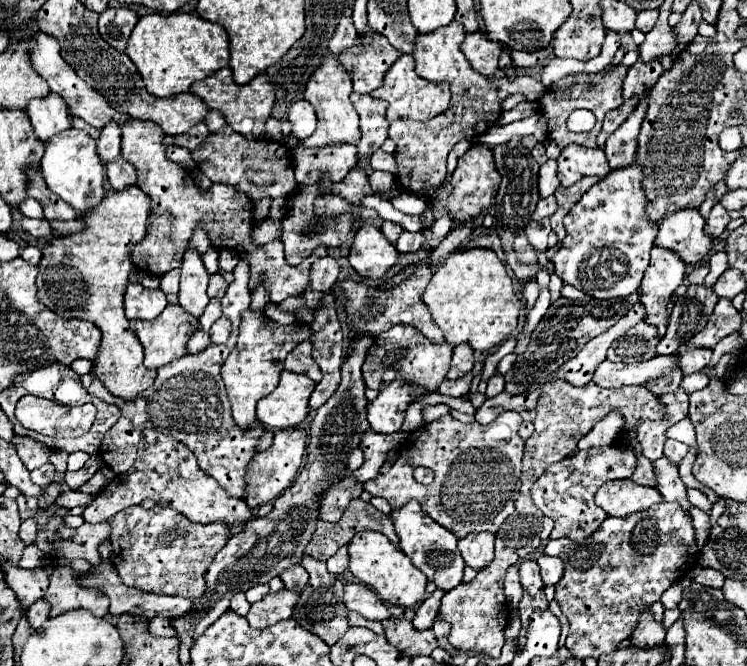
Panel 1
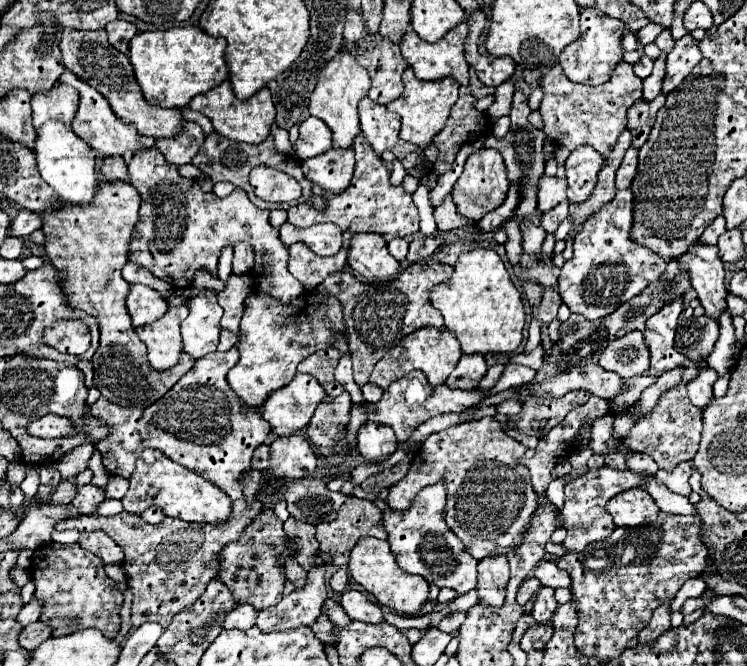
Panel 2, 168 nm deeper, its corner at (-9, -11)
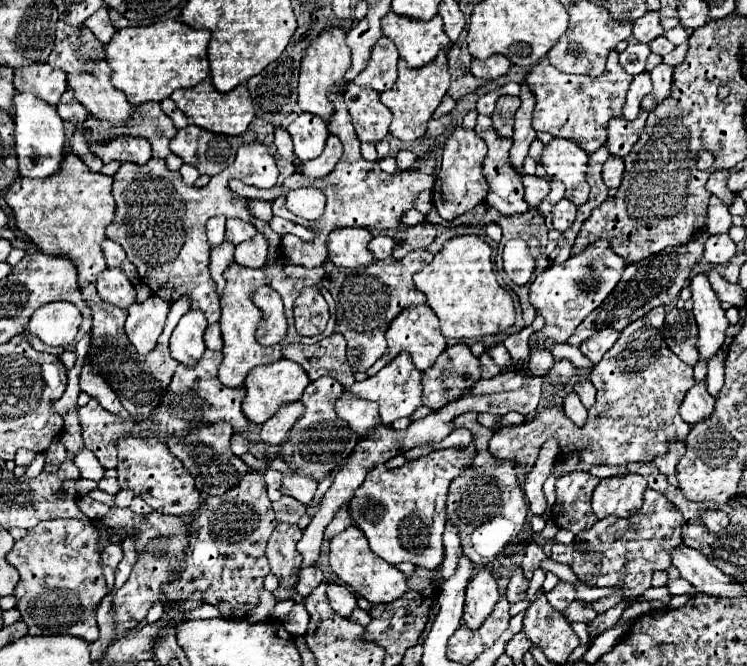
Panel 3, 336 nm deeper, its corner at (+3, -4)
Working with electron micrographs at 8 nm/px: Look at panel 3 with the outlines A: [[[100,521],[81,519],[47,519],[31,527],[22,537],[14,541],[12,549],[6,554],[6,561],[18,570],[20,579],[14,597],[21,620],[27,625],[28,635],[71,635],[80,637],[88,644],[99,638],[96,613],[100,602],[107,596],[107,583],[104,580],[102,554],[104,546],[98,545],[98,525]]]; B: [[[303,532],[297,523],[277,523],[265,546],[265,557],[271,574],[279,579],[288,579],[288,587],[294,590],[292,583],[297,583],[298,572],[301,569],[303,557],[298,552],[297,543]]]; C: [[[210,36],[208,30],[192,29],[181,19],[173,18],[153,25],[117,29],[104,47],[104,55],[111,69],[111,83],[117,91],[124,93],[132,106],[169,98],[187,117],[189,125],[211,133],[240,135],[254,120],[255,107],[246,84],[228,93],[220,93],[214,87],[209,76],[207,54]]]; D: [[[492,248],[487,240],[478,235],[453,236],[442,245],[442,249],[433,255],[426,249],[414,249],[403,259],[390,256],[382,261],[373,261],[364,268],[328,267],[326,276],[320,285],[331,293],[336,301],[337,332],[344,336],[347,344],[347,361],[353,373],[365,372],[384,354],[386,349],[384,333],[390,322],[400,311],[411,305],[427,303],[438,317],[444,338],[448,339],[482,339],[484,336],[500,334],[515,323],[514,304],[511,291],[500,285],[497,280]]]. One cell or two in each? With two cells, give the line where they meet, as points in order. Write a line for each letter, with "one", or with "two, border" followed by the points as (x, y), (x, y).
A: one
B: one
C: two, border (209, 76), (194, 86), (176, 88), (169, 97)
D: two, border (434, 255), (428, 264), (412, 276), (414, 285), (423, 292), (427, 302)

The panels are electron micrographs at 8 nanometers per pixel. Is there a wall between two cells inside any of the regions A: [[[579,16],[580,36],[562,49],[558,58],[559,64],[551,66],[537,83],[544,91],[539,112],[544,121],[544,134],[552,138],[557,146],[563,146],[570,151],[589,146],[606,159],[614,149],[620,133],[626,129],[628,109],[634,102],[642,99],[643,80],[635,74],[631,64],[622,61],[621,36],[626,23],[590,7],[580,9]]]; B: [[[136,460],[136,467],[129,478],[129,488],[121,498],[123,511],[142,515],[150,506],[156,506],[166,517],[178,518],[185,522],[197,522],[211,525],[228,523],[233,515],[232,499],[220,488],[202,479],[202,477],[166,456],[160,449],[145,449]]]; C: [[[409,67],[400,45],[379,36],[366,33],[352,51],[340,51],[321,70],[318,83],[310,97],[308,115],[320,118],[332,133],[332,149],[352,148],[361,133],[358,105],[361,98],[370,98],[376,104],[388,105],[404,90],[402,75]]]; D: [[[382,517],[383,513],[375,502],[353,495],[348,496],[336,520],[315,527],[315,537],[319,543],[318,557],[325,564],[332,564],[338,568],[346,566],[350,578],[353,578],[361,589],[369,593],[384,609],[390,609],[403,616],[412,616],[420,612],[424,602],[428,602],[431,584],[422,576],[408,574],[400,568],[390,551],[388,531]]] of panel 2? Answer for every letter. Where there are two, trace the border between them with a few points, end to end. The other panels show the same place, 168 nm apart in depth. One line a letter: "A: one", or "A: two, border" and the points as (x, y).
A: two, border (621, 61), (605, 81), (595, 85), (573, 81), (559, 64)
B: one
C: two, border (353, 51), (354, 59), (363, 67), (370, 79), (367, 96)
D: two, border (387, 539), (372, 536), (361, 538), (351, 548), (347, 566)

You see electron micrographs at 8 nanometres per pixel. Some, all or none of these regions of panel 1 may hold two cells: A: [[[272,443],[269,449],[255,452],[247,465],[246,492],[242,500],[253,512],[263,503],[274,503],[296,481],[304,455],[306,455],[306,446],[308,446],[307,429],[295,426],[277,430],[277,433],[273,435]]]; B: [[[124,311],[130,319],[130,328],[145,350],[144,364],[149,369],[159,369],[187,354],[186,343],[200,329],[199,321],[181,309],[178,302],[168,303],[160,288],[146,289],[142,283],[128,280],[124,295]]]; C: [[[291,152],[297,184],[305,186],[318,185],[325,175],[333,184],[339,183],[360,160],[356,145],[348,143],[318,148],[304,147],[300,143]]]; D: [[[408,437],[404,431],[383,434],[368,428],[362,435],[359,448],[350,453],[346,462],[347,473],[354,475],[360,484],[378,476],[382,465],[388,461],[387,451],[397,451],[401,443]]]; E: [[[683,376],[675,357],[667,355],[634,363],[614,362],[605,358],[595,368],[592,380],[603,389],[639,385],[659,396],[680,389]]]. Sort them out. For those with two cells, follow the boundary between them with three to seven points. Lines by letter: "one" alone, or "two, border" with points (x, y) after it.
A: one
B: two, border (168, 303), (153, 318), (135, 318), (130, 320)
C: one
D: two, border (359, 446), (363, 461), (351, 473)
E: two, border (677, 367), (665, 375), (647, 379), (642, 385)

